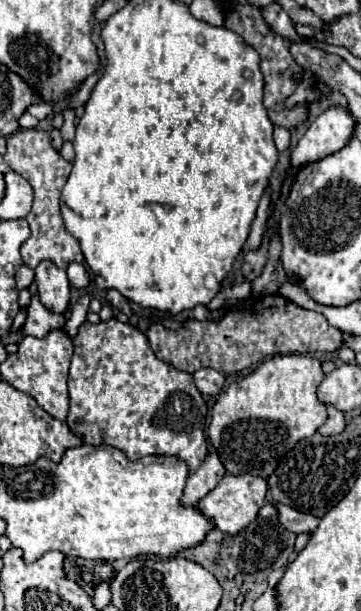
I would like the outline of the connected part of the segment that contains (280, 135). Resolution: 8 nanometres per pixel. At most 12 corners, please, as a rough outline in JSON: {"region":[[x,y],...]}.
{"region":[[275,126],[277,150],[283,150],[289,146],[289,130],[283,126]]}

